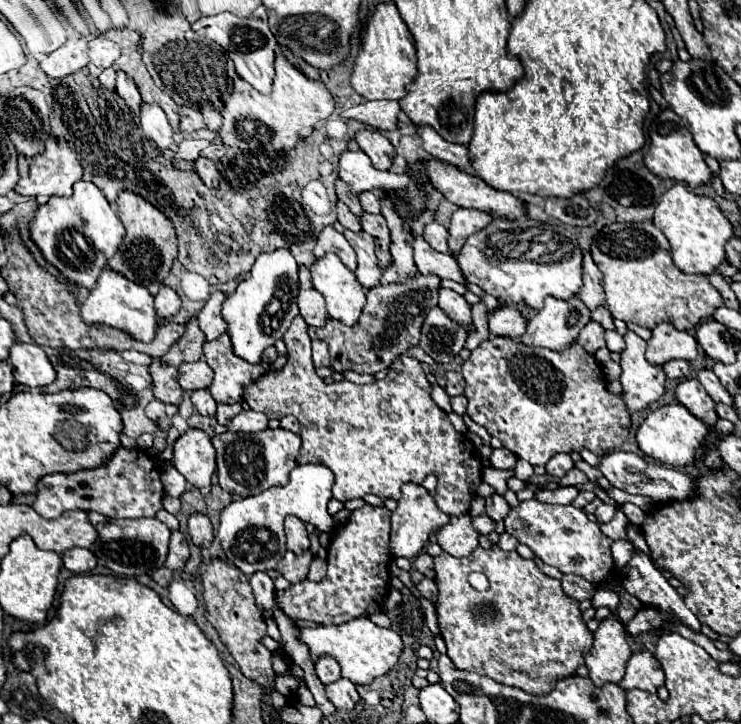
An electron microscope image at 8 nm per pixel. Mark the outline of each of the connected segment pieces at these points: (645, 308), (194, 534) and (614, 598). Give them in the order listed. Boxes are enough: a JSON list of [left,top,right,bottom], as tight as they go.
[[592,222,724,330],[188,514,212,546],[592,588,618,610]]

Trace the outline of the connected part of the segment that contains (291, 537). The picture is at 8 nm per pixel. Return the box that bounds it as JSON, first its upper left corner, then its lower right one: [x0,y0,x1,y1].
[284,516,310,554]

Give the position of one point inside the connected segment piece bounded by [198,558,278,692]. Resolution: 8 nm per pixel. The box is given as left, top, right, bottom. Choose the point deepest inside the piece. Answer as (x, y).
(230, 607)

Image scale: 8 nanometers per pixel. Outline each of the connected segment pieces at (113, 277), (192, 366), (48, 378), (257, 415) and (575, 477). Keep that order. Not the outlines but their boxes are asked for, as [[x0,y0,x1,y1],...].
[[82,266,158,342],[178,360,214,390],[10,342,56,388],[228,410,268,432],[558,468,588,486]]

